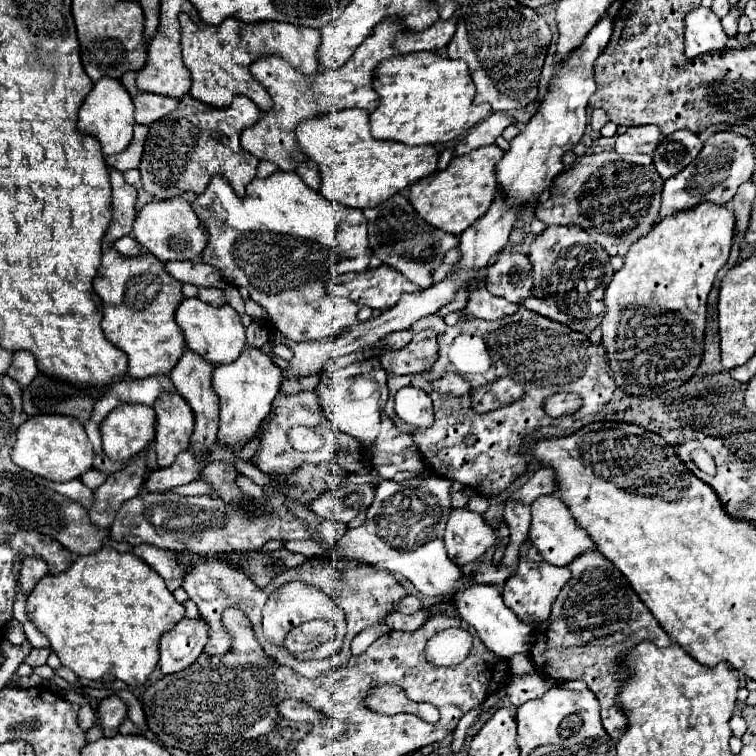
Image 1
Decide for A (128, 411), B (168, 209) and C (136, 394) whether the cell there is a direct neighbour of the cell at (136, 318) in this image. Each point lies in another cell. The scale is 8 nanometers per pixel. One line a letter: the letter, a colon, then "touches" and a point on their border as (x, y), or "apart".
A: apart
B: touches (155, 257)
C: touches (150, 376)

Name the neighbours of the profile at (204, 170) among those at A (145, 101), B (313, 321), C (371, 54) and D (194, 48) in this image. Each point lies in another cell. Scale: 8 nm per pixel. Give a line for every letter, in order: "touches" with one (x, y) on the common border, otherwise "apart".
A: touches (166, 114)
B: touches (229, 184)
C: touches (242, 146)
D: touches (229, 105)

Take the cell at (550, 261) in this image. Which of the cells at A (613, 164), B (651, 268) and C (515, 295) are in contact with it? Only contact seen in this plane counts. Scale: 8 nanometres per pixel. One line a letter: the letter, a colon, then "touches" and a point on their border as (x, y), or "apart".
A: touches (587, 232)
B: touches (603, 300)
C: touches (532, 278)

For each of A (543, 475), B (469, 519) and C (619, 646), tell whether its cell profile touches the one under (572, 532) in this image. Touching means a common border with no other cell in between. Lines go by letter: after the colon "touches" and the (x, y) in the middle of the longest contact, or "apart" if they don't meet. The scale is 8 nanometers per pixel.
A: touches (542, 495)
B: apart
C: touches (579, 555)

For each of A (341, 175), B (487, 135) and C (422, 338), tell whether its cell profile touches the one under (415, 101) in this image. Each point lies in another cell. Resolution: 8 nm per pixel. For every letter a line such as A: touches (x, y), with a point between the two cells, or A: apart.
A: touches (393, 141)
B: touches (474, 126)
C: apart

